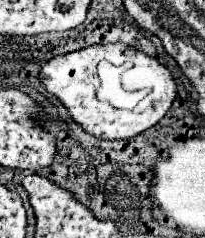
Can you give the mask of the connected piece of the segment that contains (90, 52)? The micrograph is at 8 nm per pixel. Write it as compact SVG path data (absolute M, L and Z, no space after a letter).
M125 43L91 45L55 55L41 65L39 81L65 105L71 119L81 125L85 133L109 141L129 139L157 125L177 95L175 81L167 67Z

